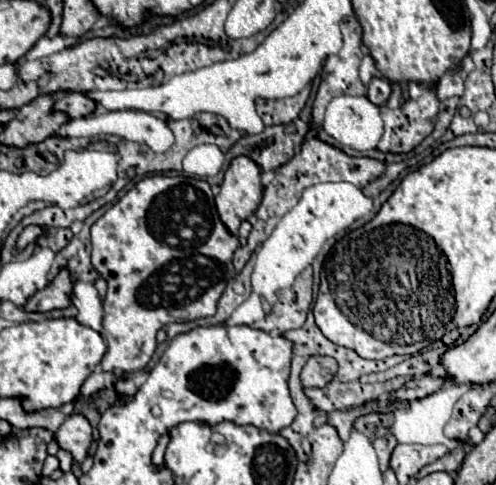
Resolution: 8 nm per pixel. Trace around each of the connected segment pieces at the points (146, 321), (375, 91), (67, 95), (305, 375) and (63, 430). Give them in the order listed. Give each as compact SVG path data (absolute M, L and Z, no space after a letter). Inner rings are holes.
M153 176L137 182L117 204L113 204L91 226L93 254L91 262L99 276L109 284L107 298L103 302L103 338L109 346L101 368L123 378L129 372L143 370L155 348L155 334L169 322L187 322L215 314L217 300L225 290L225 280L233 278L233 252L239 248L235 236L227 232L217 216L211 186L205 180L189 176Z
M373 78L373 80L369 82L367 98L369 98L375 106L387 104L389 96L391 96L391 84L389 84L389 80L385 80L385 78Z
M59 92L53 104L55 112L65 112L69 118L83 118L95 110L95 102L81 92Z
M311 356L301 370L303 388L323 388L337 372L337 362L329 356Z
M71 414L55 432L55 440L59 444L59 448L69 450L75 458L77 464L83 464L83 458L87 456L87 450L93 442L91 438L91 426L89 422L79 416L79 414Z

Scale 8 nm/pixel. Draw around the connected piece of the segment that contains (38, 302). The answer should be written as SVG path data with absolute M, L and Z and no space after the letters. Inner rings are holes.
M61 270L59 276L47 288L35 292L23 308L27 312L49 312L55 308L67 308L71 304L71 288L73 282L69 278L69 272Z

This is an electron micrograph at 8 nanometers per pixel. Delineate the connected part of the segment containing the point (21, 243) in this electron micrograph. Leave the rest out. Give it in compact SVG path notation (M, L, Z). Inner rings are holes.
M27 226L27 228L21 232L19 240L17 240L17 252L21 252L29 242L35 242L39 234L41 234L41 228L39 228L39 226Z

